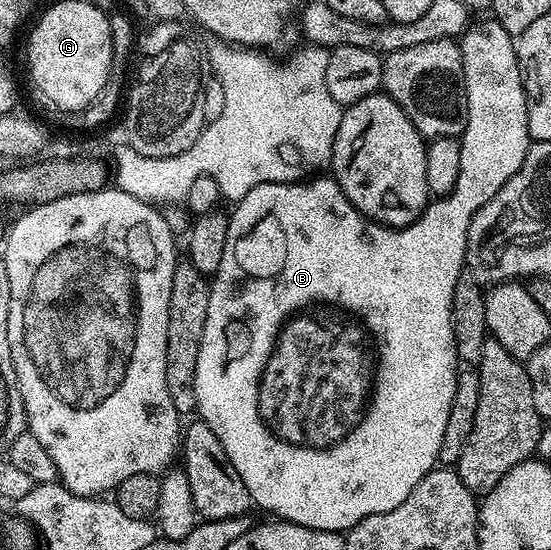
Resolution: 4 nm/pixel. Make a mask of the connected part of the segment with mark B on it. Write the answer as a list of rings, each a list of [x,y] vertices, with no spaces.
[[[488,17],[485,23],[473,22],[468,30],[459,36],[458,42],[462,65],[464,66],[464,92],[468,102],[468,120],[464,126],[464,134],[459,136],[460,148],[462,149],[462,169],[458,169],[458,181],[455,189],[449,195],[433,198],[425,207],[423,213],[410,225],[387,227],[385,223],[376,223],[373,219],[367,219],[349,201],[344,190],[337,185],[335,178],[332,177],[327,177],[328,179],[312,177],[307,181],[295,183],[263,183],[254,189],[250,189],[250,193],[246,193],[246,197],[239,199],[233,206],[236,208],[230,211],[228,232],[226,233],[226,253],[222,253],[222,265],[218,265],[215,275],[211,276],[208,288],[210,309],[206,309],[206,329],[202,333],[202,349],[198,349],[198,365],[196,366],[196,411],[203,423],[210,425],[210,429],[214,429],[214,437],[218,437],[218,441],[222,441],[222,449],[226,449],[226,457],[230,457],[230,465],[234,465],[234,469],[238,469],[238,477],[242,477],[253,504],[257,508],[260,506],[264,511],[273,511],[276,514],[273,516],[277,520],[297,523],[303,527],[318,529],[319,531],[347,533],[352,530],[354,525],[358,525],[374,513],[390,513],[390,509],[398,509],[398,505],[402,505],[402,501],[406,501],[406,497],[410,497],[410,493],[414,493],[414,485],[418,485],[418,481],[422,481],[422,477],[426,477],[437,466],[442,449],[442,433],[446,433],[446,417],[450,417],[450,405],[454,401],[454,389],[456,388],[458,360],[456,346],[454,345],[454,329],[452,328],[452,298],[454,297],[454,285],[458,285],[458,277],[466,269],[464,258],[466,257],[466,241],[468,240],[470,221],[474,217],[474,213],[478,213],[478,209],[482,209],[482,205],[486,205],[486,201],[490,201],[490,197],[494,197],[494,193],[498,193],[498,189],[502,189],[502,185],[506,185],[506,181],[510,181],[510,177],[514,177],[514,173],[518,173],[530,146],[526,93],[518,69],[514,36],[506,33],[506,29],[502,29],[502,25],[496,22],[495,18]]]

